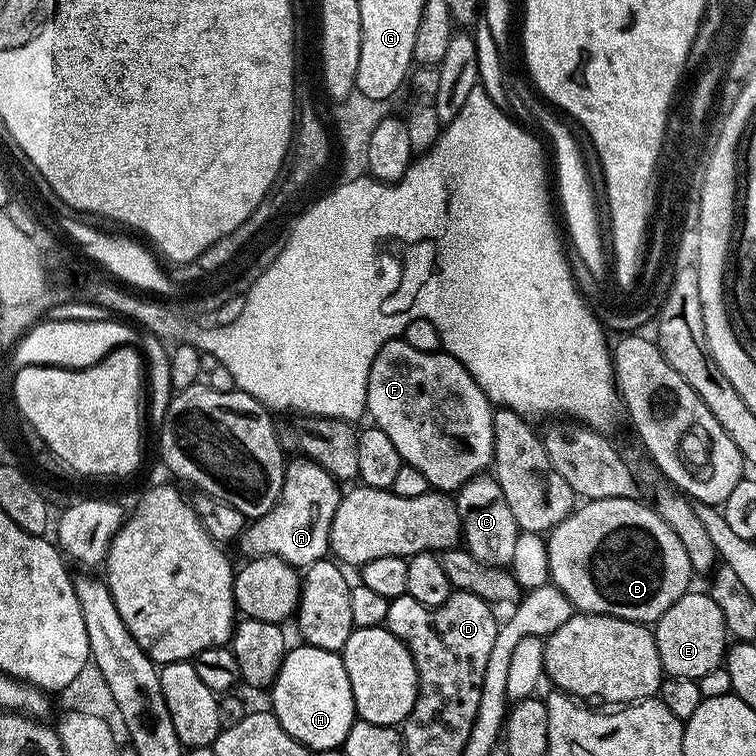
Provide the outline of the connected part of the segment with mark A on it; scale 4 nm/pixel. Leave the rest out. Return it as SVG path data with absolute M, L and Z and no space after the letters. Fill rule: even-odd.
M299 459L287 461L284 485L275 506L265 516L255 517L240 535L238 547L245 557L277 556L293 568L303 570L329 555L330 522L334 520L334 510L338 510L342 488L318 462Z

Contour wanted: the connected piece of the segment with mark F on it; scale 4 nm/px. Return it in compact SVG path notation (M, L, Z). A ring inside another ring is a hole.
M397 338L390 342L386 342L386 346L382 346L382 350L378 350L378 354L370 366L370 378L368 379L368 407L366 412L369 417L372 415L371 423L384 431L390 438L390 442L394 442L394 446L398 450L398 454L403 463L414 466L418 470L422 470L422 474L426 474L429 485L431 485L433 489L441 492L449 494L455 493L467 480L474 479L475 476L489 471L492 463L492 451L494 450L493 411L494 408L489 401L488 394L481 390L478 386L478 382L474 382L474 378L466 370L466 366L462 366L462 362L458 362L455 355L449 354L443 350L438 352L414 350L414 346L410 346L403 338Z

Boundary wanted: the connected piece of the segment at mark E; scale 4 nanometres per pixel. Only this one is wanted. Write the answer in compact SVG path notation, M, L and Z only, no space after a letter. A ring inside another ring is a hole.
M707 591L685 592L678 602L674 602L674 606L670 606L670 610L666 610L655 621L654 635L658 658L669 676L700 680L702 674L710 674L710 670L725 663L726 645L730 640L728 628L724 625L722 610L718 610L718 602L714 602Z

